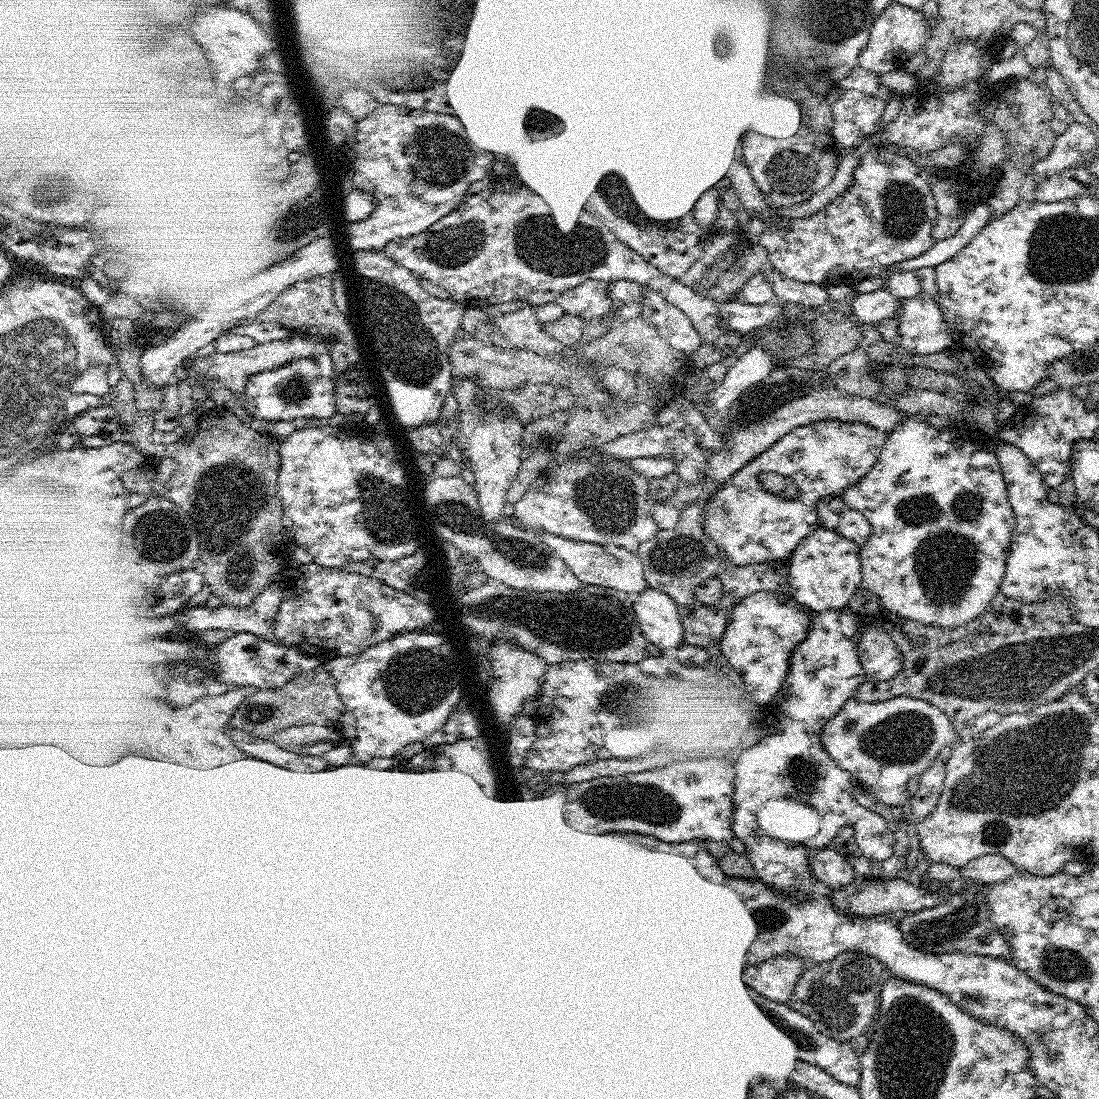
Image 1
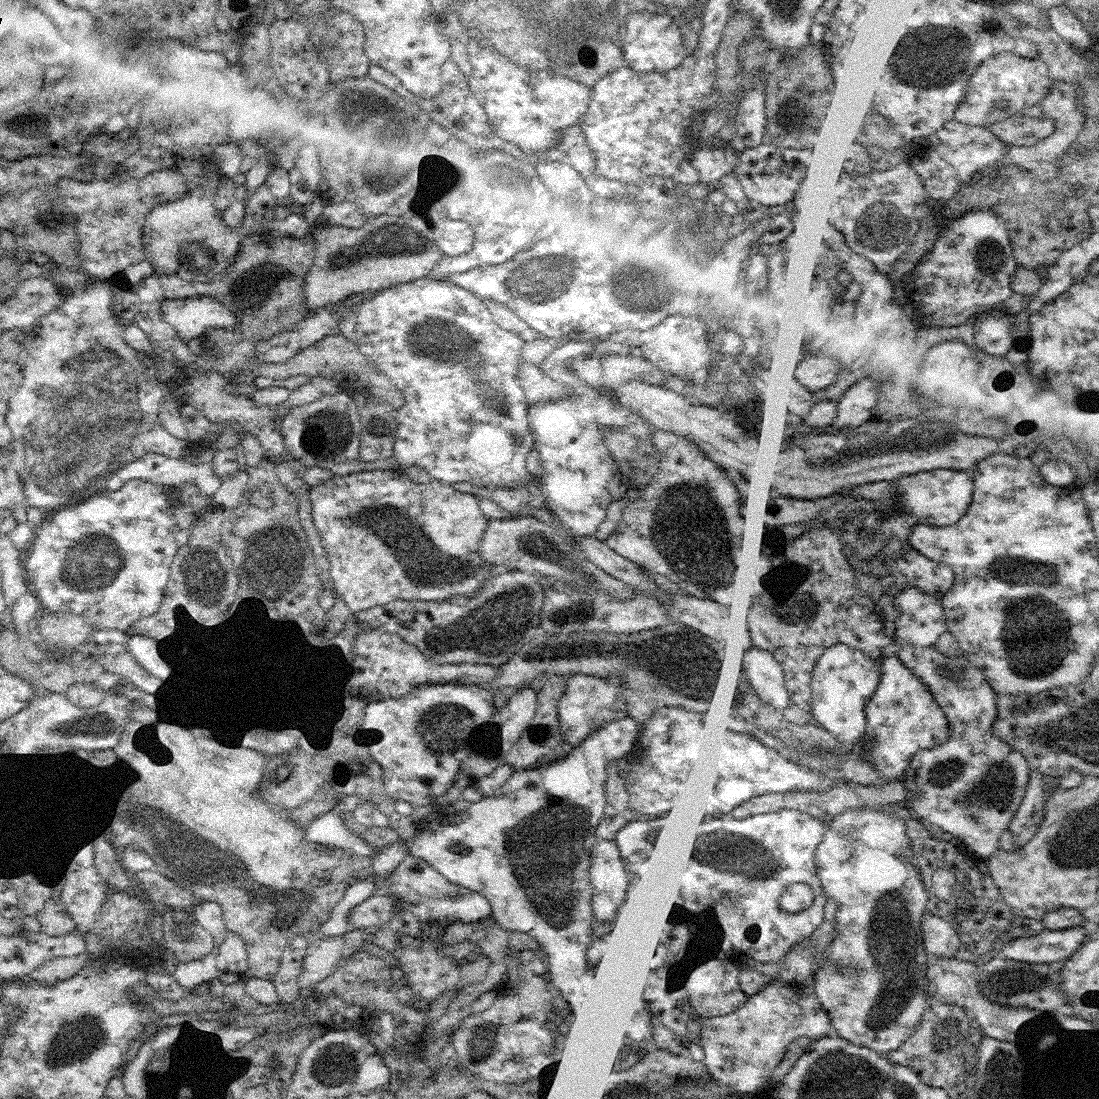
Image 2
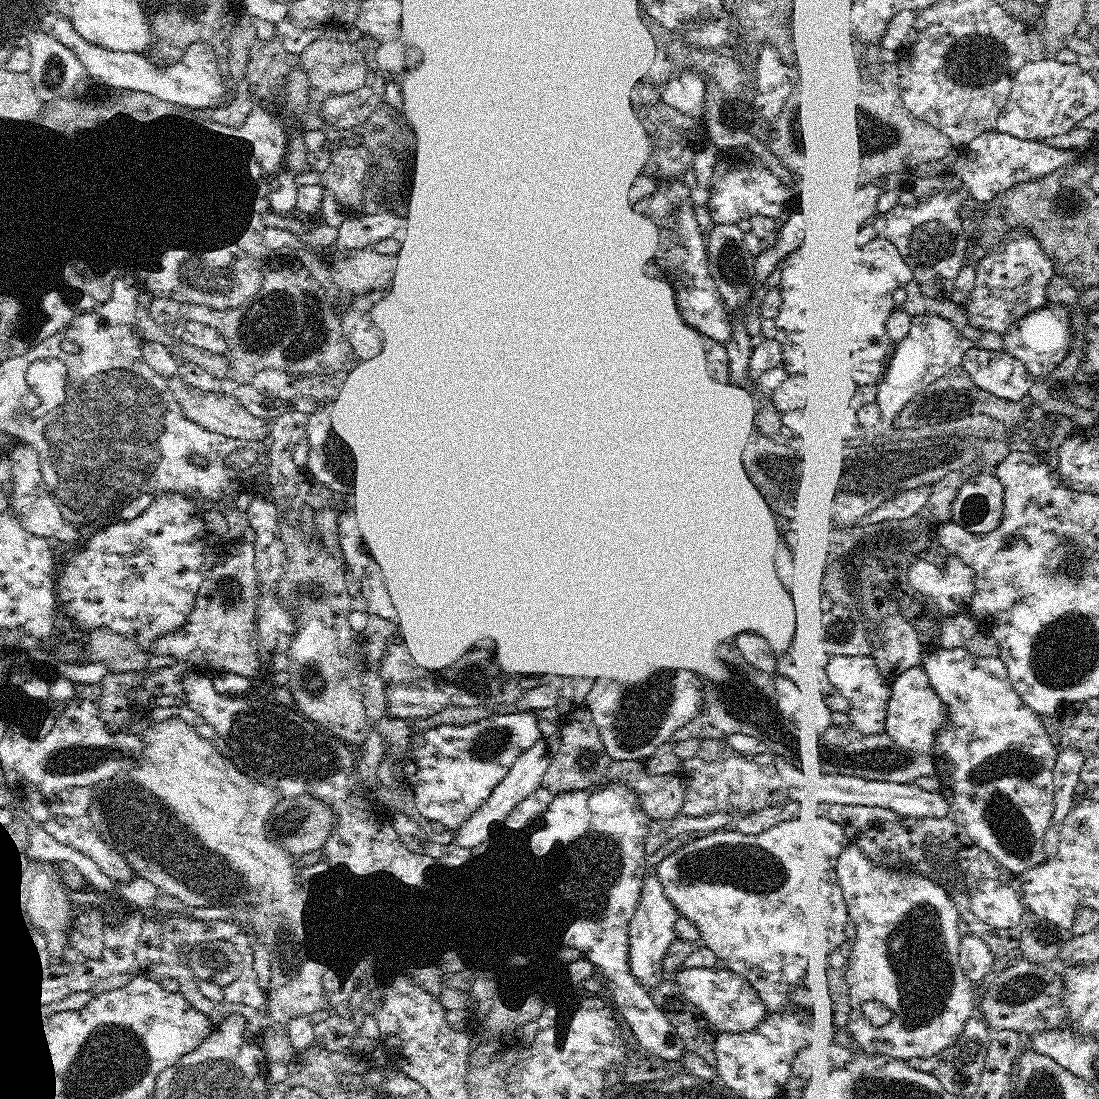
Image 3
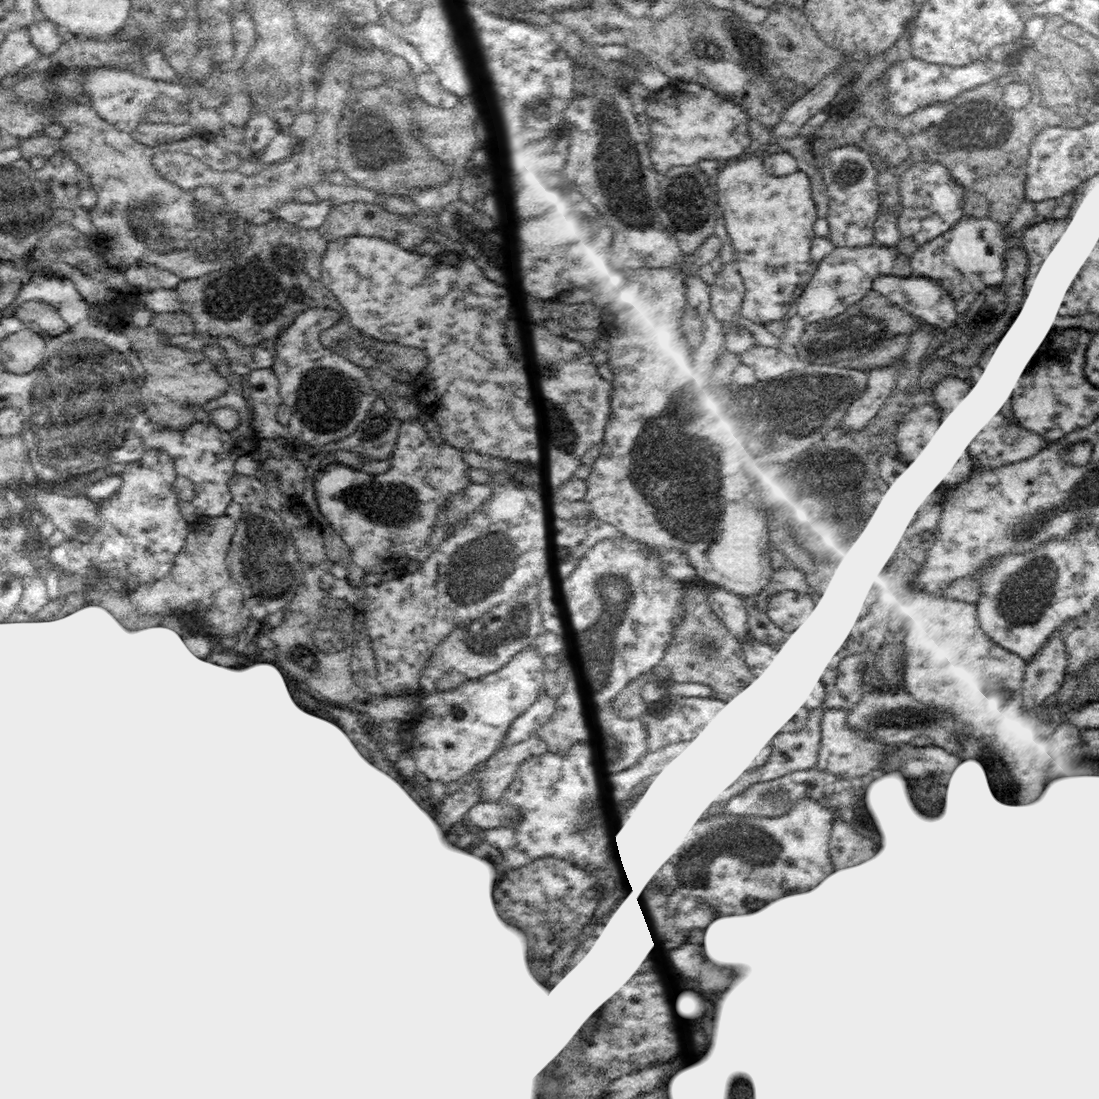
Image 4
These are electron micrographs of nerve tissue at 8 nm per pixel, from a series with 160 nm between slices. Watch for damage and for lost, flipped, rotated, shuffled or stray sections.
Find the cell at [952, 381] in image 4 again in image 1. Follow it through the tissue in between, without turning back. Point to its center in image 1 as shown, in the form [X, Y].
[943, 532]

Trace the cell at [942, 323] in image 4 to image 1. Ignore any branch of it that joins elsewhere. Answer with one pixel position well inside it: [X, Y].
[873, 308]

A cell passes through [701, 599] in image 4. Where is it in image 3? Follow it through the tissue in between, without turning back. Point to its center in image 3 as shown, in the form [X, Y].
[739, 698]

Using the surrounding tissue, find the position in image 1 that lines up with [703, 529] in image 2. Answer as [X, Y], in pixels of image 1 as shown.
[614, 486]

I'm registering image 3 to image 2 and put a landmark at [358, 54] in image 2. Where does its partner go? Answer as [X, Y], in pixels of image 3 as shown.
[383, 84]

